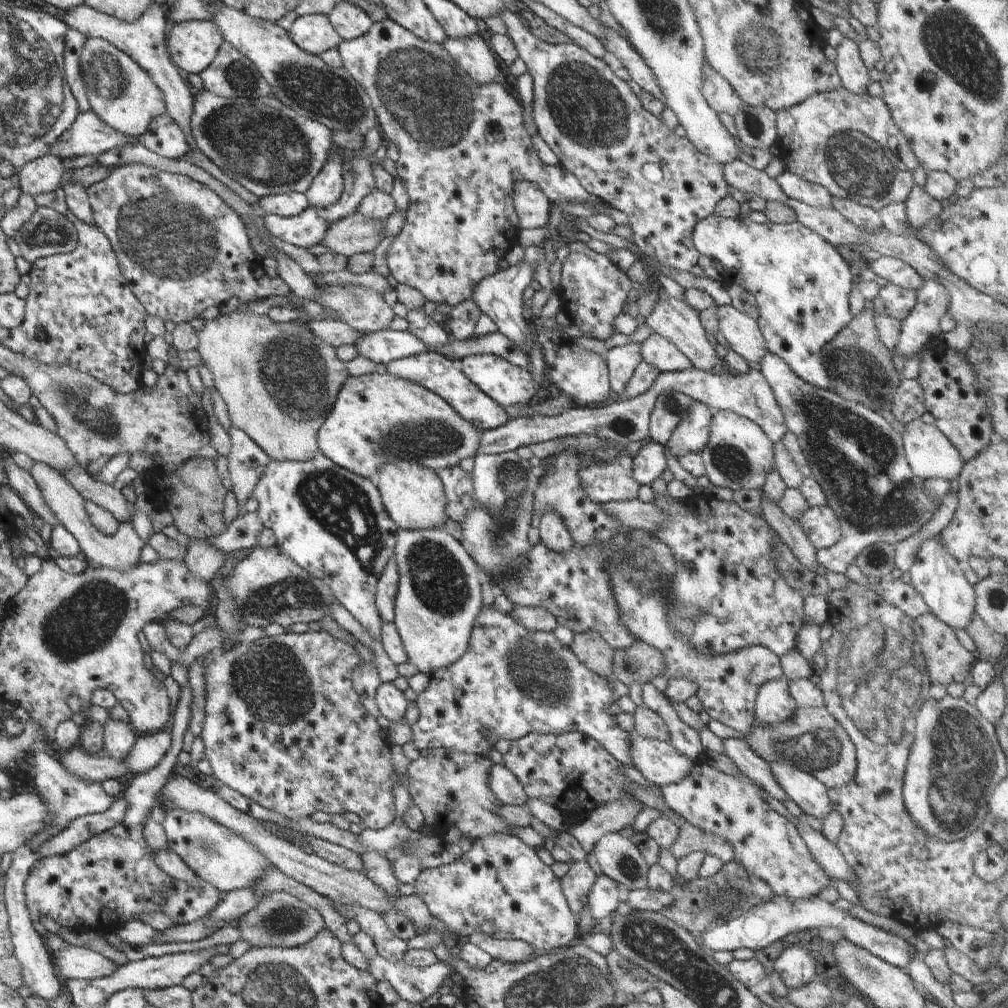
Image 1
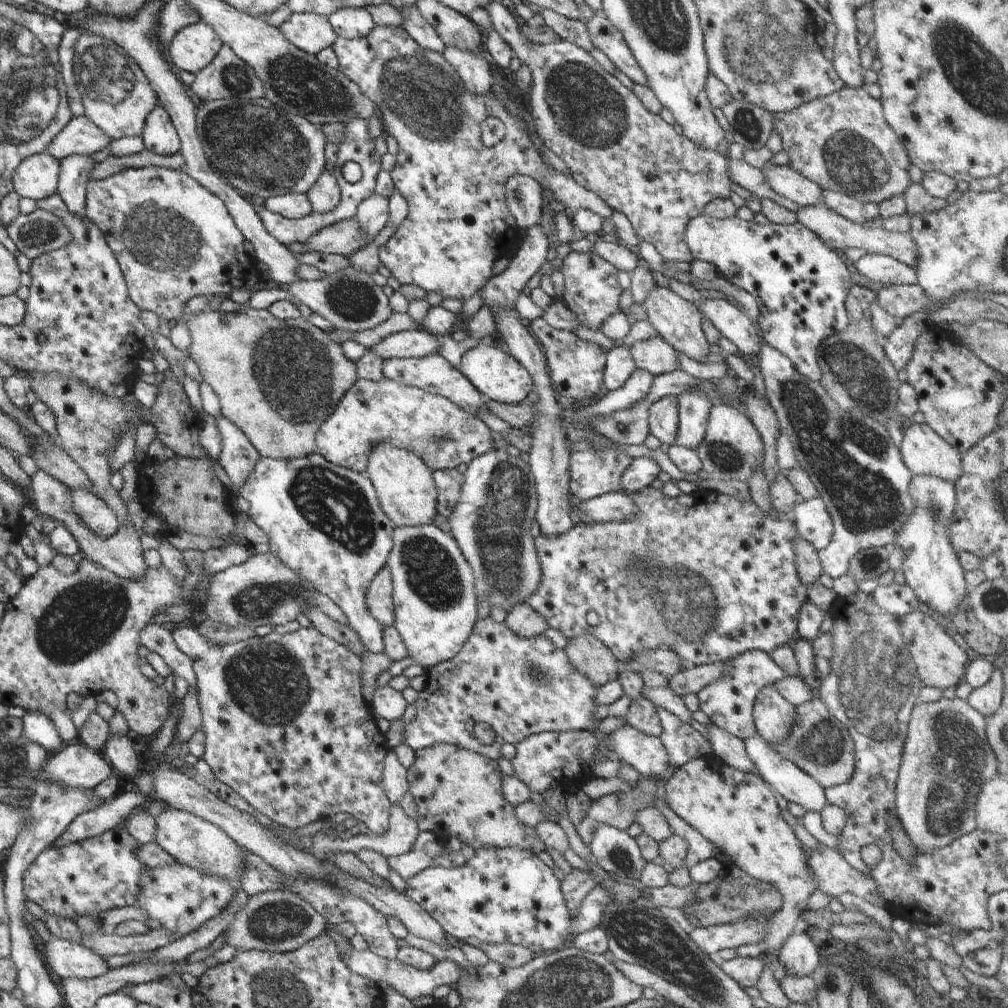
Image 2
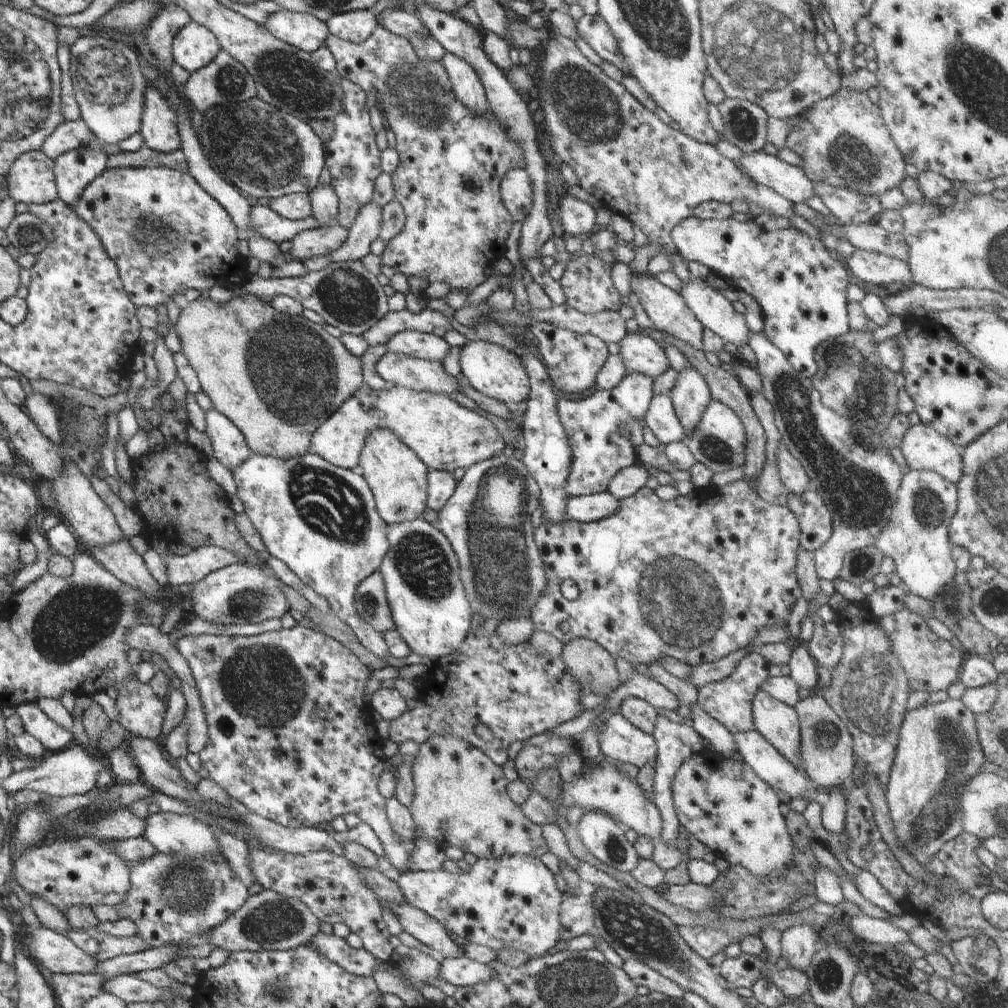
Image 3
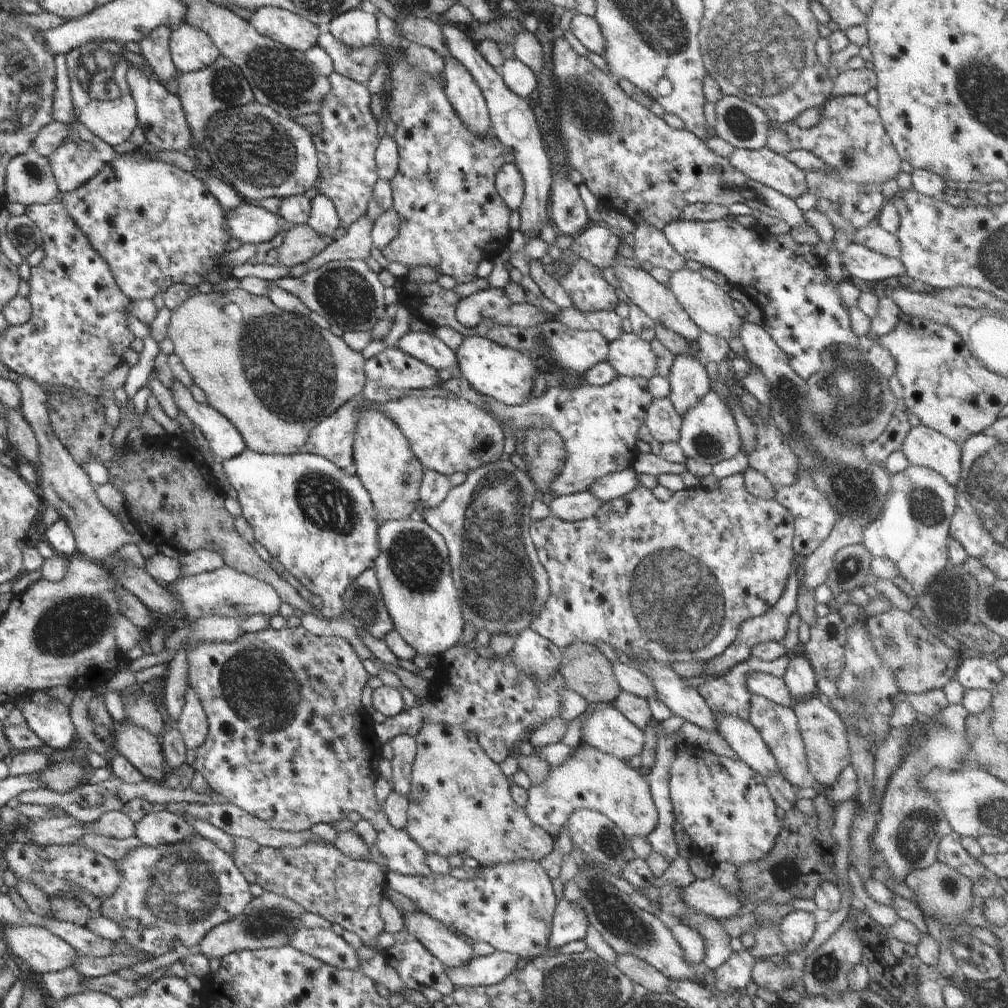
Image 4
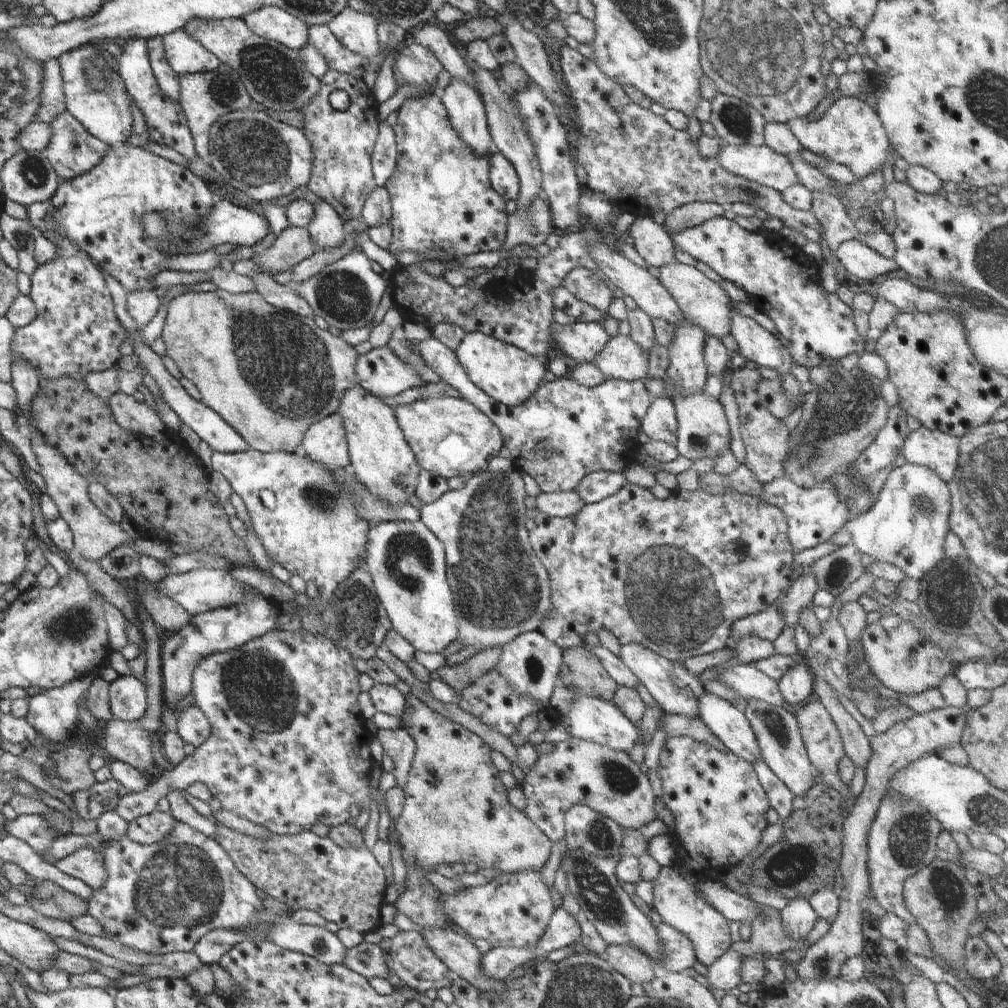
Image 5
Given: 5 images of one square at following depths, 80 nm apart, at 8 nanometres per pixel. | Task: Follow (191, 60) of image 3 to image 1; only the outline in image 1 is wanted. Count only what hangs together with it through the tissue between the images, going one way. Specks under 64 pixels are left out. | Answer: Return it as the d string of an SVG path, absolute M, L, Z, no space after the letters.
M189 20L168 27L169 57L188 74L206 70L223 42L224 37L213 20Z

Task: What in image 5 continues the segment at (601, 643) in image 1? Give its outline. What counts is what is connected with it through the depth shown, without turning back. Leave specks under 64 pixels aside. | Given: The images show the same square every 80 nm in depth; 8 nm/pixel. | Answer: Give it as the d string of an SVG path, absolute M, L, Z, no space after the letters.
M584 645L563 649L558 681L574 695L586 695L609 703L619 687L598 657Z

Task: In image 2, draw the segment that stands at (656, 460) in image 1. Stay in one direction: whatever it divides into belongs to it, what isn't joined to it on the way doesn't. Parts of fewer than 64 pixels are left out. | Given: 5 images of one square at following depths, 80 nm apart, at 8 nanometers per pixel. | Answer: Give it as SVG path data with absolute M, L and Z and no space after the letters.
M641 456L633 458L622 475L621 485L623 490L621 492L632 496L636 491L640 491L640 489L645 486L648 487L651 482L654 482L660 471L661 466L651 457Z

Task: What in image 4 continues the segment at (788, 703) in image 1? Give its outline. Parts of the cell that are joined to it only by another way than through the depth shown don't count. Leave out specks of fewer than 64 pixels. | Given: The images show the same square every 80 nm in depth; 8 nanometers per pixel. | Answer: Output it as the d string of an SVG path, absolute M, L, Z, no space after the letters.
M753 694L751 697L749 721L754 728L757 728L760 736L773 752L775 761L779 762L778 766L781 768L786 780L788 780L795 789L802 787L819 788L819 784L810 772L808 766L807 752L801 735L799 720L791 707L780 706L770 699Z

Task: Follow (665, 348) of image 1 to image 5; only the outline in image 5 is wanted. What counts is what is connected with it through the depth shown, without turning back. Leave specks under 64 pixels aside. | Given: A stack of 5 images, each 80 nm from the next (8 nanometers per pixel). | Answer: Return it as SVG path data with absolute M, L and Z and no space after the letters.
M630 335L611 338L593 360L608 379L640 381L648 374L649 352L638 346Z

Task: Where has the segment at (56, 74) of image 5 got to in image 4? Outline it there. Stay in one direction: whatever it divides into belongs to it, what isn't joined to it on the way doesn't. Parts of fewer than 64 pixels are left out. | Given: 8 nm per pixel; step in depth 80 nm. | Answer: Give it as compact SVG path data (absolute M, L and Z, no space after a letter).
M64 53L55 56L57 75L55 76L56 90L53 96L53 120L71 125L77 121L71 95L71 80L65 63Z

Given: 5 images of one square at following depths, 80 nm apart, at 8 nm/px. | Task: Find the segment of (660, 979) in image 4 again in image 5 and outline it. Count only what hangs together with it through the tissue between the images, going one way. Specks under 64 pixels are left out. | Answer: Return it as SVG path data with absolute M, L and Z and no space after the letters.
M608 945L606 952L606 960L631 983L644 986L658 976L655 964L634 947Z

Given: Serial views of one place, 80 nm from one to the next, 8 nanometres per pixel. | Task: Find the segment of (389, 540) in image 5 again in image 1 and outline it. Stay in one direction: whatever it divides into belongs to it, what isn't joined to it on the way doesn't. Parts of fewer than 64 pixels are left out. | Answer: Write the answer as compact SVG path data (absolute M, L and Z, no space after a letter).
M399 528L393 559L399 572L393 623L399 632L408 661L418 668L420 673L427 675L452 666L466 652L469 645L475 618L483 607L481 588L486 574L481 572L464 544L443 528L423 531Z

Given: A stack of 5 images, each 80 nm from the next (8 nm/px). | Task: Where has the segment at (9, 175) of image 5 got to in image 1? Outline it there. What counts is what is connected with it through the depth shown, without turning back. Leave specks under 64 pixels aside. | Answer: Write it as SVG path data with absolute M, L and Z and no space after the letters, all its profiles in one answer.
M44 155L20 169L19 188L32 196L52 192L60 187L63 172L60 156Z

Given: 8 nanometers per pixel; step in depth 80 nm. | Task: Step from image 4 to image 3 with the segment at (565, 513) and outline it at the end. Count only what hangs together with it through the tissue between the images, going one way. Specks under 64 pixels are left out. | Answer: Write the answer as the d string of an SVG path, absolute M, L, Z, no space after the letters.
M608 491L601 493L570 497L565 502L568 520L581 523L596 522L607 519L619 509L620 500Z

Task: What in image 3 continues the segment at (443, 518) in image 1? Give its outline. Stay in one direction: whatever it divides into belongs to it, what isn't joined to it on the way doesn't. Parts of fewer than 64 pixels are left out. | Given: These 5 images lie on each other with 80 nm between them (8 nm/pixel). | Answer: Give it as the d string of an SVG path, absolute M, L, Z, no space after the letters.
M390 429L368 432L359 465L372 489L378 514L388 524L422 519L426 512L429 468Z

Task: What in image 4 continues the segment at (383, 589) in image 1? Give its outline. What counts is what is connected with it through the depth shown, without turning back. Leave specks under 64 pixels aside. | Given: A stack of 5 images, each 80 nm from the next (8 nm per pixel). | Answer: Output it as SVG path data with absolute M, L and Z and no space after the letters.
M373 568L366 569L364 572L362 572L362 574L349 586L349 588L346 589L346 592L344 593L343 596L343 601L345 602L346 610L341 616L341 619L350 622L350 624L352 624L354 628L356 628L359 639L361 639L361 637L359 636L359 632L362 629L366 629L372 636L374 636L374 638L377 639L383 639L384 635L388 631L394 629L392 617L388 614L388 611L386 610L381 595L379 582Z

